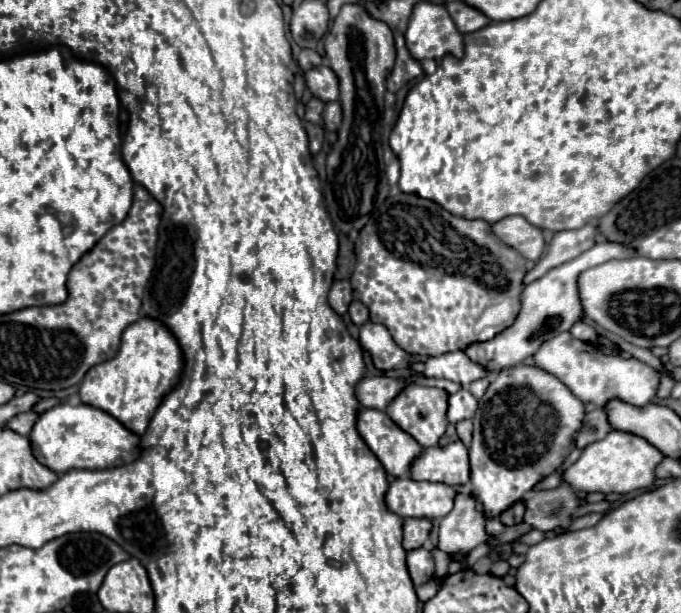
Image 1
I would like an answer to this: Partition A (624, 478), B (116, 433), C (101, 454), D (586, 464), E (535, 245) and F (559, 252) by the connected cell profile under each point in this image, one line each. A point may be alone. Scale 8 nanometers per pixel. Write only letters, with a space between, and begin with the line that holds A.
A D
B C
E
F

